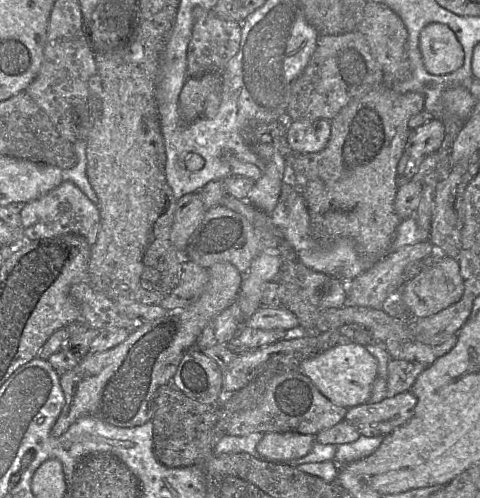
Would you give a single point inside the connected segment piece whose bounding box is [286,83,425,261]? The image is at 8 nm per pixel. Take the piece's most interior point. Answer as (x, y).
(350, 188)

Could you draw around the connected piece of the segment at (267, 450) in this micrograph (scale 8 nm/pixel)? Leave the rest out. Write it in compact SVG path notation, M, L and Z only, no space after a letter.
M268 433L257 445L259 456L270 462L286 462L304 457L315 443L315 435Z

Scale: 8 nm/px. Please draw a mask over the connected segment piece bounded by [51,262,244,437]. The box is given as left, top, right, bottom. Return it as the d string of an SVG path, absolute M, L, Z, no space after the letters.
M218 262L207 270L208 283L194 303L140 324L121 344L105 352L85 355L73 369L62 374L60 385L65 404L51 429L52 436L61 436L79 418L87 416L119 428L137 427L151 421L157 390L172 384L184 354L195 348L205 326L238 298L244 275L234 265Z

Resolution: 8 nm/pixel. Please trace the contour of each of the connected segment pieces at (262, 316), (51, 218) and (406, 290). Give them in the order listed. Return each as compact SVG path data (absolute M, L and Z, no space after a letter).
M261 307L243 322L243 327L261 330L299 331L300 322L296 315L286 308Z
M62 181L56 188L42 197L26 203L19 214L25 240L76 234L83 236L92 246L100 228L98 205L93 203L74 183L69 181Z
M444 256L434 265L422 269L417 275L409 278L402 286L396 300L406 306L411 317L423 319L458 302L463 292L464 284L457 260Z

